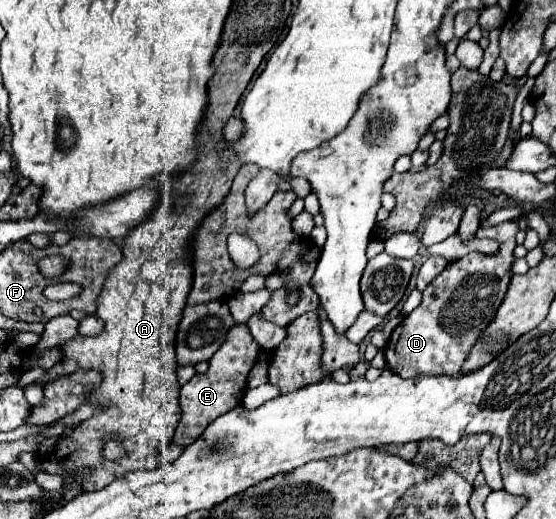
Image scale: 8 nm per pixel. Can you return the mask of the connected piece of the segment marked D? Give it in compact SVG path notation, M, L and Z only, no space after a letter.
M505 221L493 227L481 227L477 235L499 241L501 251L497 255L469 253L457 261L451 261L439 275L439 279L435 279L435 283L431 283L431 287L423 291L421 305L395 327L395 335L391 333L391 339L385 349L387 365L397 375L415 377L421 373L423 375L459 373L475 339L495 317L495 311L507 293L511 279L509 267L515 261L513 247L517 231L519 231L517 221Z

